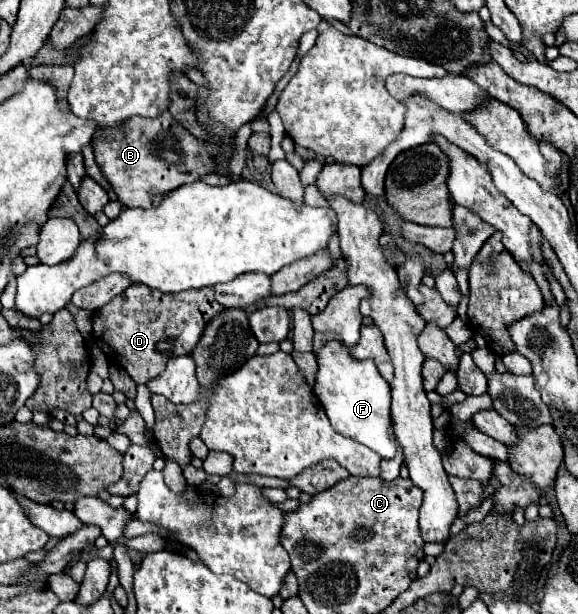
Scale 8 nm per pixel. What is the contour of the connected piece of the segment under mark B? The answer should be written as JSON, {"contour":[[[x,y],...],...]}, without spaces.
{"contour":[[[164,110],[156,118],[140,118],[132,116],[126,122],[122,122],[118,128],[104,128],[100,136],[94,140],[94,156],[96,162],[118,194],[118,200],[126,204],[128,208],[152,208],[152,198],[154,196],[164,196],[172,190],[176,190],[182,184],[190,184],[200,180],[202,176],[214,172],[214,160],[212,156],[218,152],[216,146],[210,146],[208,142],[200,142],[194,138],[184,126],[180,126],[168,110]]]}

